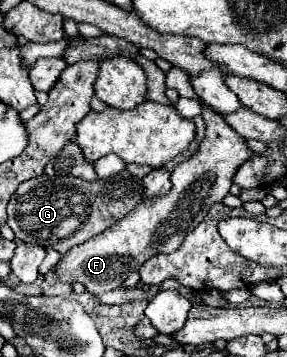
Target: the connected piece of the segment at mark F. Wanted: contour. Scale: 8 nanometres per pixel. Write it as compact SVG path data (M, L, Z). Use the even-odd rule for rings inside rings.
M204 105L202 117L206 121L206 137L198 147L198 153L176 165L172 171L172 189L158 199L140 203L128 215L124 215L112 229L88 239L82 245L72 247L54 267L54 279L60 283L82 283L92 295L100 295L120 287L126 273L138 271L138 265L156 253L170 253L180 247L180 241L190 233L208 213L214 203L220 203L232 185L236 169L252 159L254 151L246 139L234 133L234 129Z

